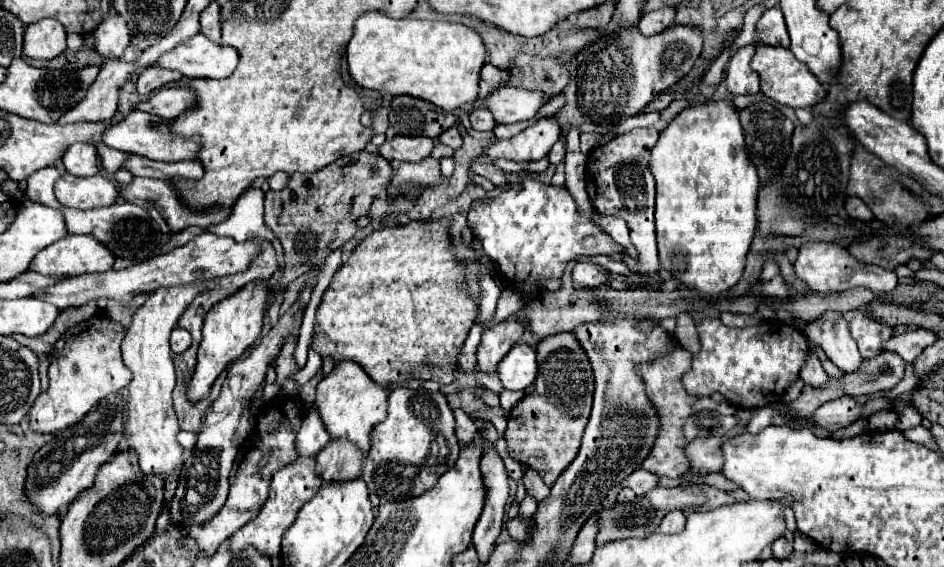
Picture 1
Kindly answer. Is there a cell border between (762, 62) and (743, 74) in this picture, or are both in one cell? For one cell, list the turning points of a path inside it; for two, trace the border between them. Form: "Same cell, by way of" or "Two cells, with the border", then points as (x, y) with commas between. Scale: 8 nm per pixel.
Two cells, with the border (758, 42), (756, 53), (753, 55), (750, 64), (751, 67), (759, 74), (761, 93)

